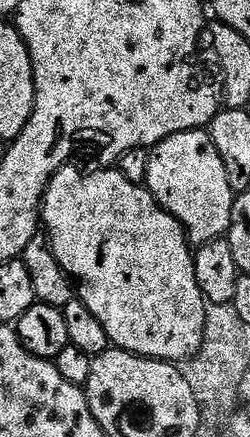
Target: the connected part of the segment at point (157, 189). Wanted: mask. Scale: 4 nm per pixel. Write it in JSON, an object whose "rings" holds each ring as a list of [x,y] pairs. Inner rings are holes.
{"rings":[[[207,129],[178,132],[162,140],[157,146],[151,147],[148,159],[150,168],[146,188],[156,197],[156,202],[163,210],[173,214],[184,225],[184,232],[193,247],[227,235],[234,195],[230,188],[230,180],[226,180],[222,156],[218,156],[218,148],[214,148],[214,140],[208,135]]]}

